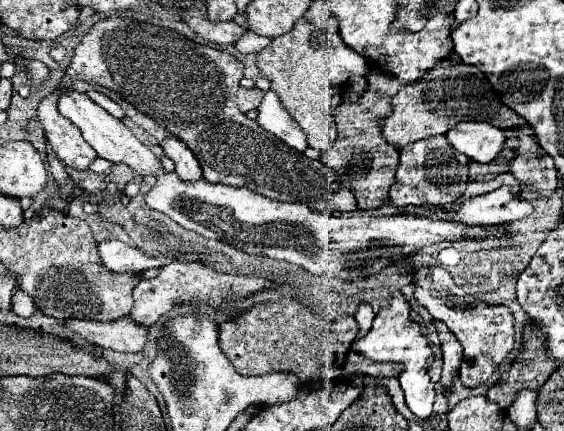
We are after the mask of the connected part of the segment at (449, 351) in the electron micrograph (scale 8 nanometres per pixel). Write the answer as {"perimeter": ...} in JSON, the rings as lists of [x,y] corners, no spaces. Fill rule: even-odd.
{"perimeter":[[[438,320],[434,321],[434,325],[438,334],[442,334],[441,350],[443,350],[443,372],[441,372],[441,386],[445,388],[445,396],[449,398],[449,386],[453,382],[453,374],[459,370],[461,360],[463,360],[463,348],[459,344],[459,340],[453,336],[453,333],[447,326]],[[444,334],[447,334],[444,336]]]}

